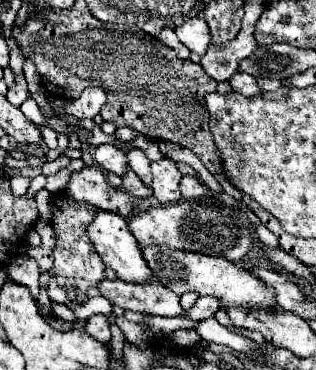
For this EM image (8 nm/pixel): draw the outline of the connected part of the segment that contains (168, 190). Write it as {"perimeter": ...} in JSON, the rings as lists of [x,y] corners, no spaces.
{"perimeter":[[[165,158],[159,162],[151,162],[151,174],[153,174],[151,188],[157,202],[169,204],[169,202],[181,200],[181,194],[179,194],[181,172],[177,170],[177,164],[173,160]]]}

